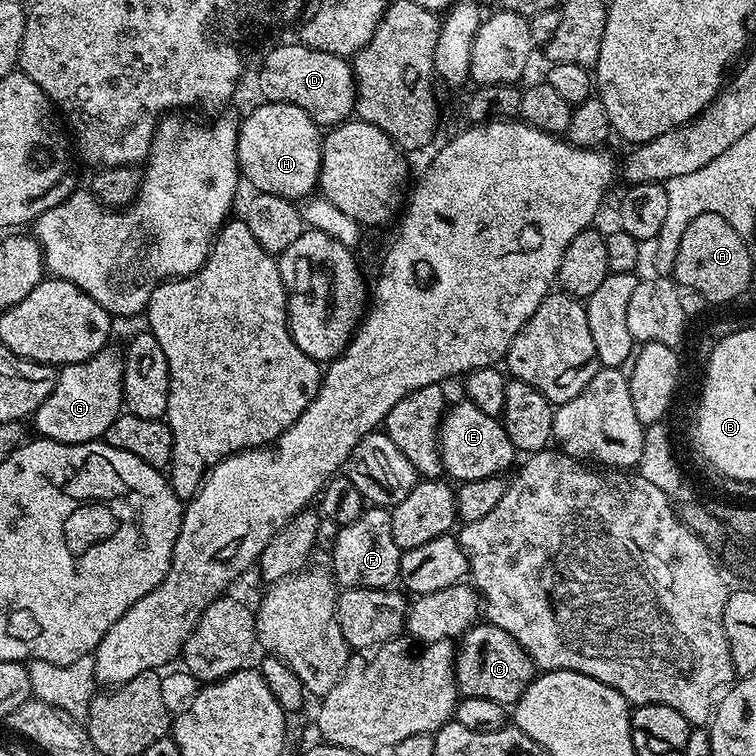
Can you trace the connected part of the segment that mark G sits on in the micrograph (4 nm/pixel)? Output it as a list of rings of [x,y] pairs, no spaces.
[[[115,346],[98,350],[98,354],[81,364],[63,365],[56,377],[54,390],[34,413],[36,428],[40,431],[37,433],[45,440],[63,444],[85,444],[91,440],[100,440],[106,430],[110,430],[110,422],[122,415],[123,369],[124,353]]]

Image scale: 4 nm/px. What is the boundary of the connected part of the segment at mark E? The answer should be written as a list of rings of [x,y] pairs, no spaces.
[[[466,398],[461,399],[461,404],[453,408],[451,405],[445,411],[444,420],[440,423],[440,457],[444,472],[453,481],[481,480],[507,473],[507,468],[513,467],[512,459],[517,459],[517,456],[516,447],[510,442],[503,423],[497,417],[482,414],[482,410],[478,410],[478,406]]]

